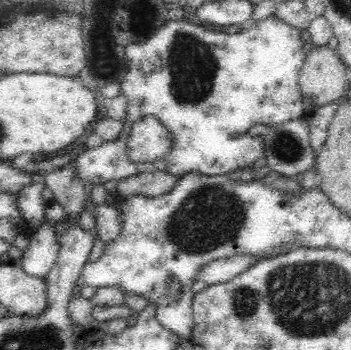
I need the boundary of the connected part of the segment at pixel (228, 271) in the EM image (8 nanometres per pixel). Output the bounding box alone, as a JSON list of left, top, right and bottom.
[193,255,259,285]

